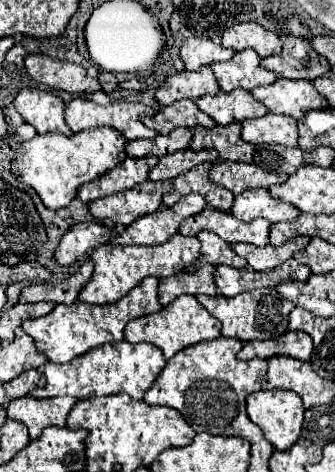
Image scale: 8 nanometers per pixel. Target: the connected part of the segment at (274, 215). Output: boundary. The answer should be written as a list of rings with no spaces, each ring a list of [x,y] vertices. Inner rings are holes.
[[[246,189],[244,193],[234,197],[230,215],[234,215],[240,221],[252,221],[256,217],[264,217],[270,223],[280,223],[280,221],[296,219],[300,211],[296,211],[288,203],[280,203],[272,199],[266,189]]]

